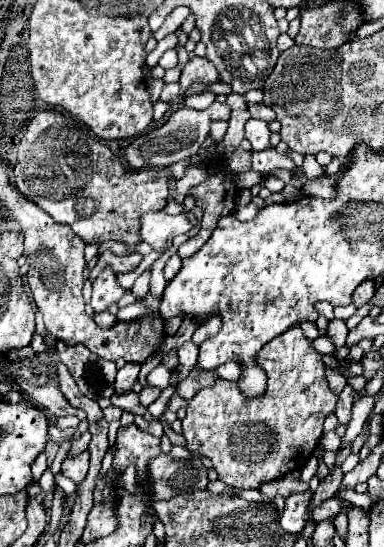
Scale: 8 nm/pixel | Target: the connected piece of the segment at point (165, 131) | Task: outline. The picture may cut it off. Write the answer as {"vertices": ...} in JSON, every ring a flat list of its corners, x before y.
{"vertices":[[214,102,210,108,206,110,192,110,192,108,178,108,162,126,148,130,144,136,138,136,130,142,130,146,126,148,126,160,130,164,130,168,140,170,140,168,168,168,184,158,190,158,194,154,198,154,198,150,202,148,204,140,210,134,210,124,216,120,228,120,230,118,230,108,228,104,220,104]]}

